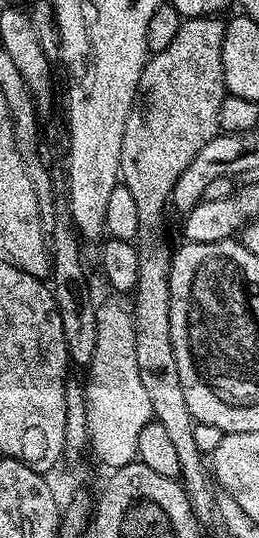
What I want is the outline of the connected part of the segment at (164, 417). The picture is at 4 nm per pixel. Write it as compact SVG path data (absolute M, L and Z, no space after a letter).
M192 16L183 19L180 30L176 30L176 38L172 38L172 43L169 46L164 46L164 50L153 53L153 55L147 59L146 65L144 66L144 74L140 74L138 99L135 100L134 108L128 114L128 122L124 126L124 142L120 142L120 180L121 183L125 184L127 190L132 193L132 198L136 202L136 210L140 213L140 222L142 223L142 230L140 233L140 251L138 254L138 257L140 258L140 278L136 278L136 287L132 293L137 369L140 370L141 385L144 386L145 393L148 394L149 401L152 406L153 419L158 420L160 422L160 426L164 426L164 431L168 433L173 445L176 446L176 454L180 462L180 470L178 471L180 483L183 490L186 492L186 497L192 506L194 515L202 522L206 522L206 519L208 519L209 516L211 519L212 513L214 512L214 494L216 490L212 485L212 476L207 466L207 459L204 457L203 452L196 446L196 438L192 434L196 421L192 413L188 410L188 402L184 402L184 386L180 386L180 370L176 366L176 350L172 350L172 322L170 321L170 262L172 259L172 248L169 248L166 244L158 244L157 236L158 227L161 226L162 219L165 218L166 212L168 213L170 195L176 186L176 182L180 178L180 174L184 174L184 170L188 170L188 162L192 162L192 158L196 158L196 154L200 154L200 150L204 150L204 146L208 146L208 142L212 142L212 138L219 135L220 132L218 126L218 119L220 118L220 102L224 102L224 98L228 94L226 91L226 83L224 82L224 66L222 65L222 39L224 38L225 29L226 20L219 18L218 16Z

